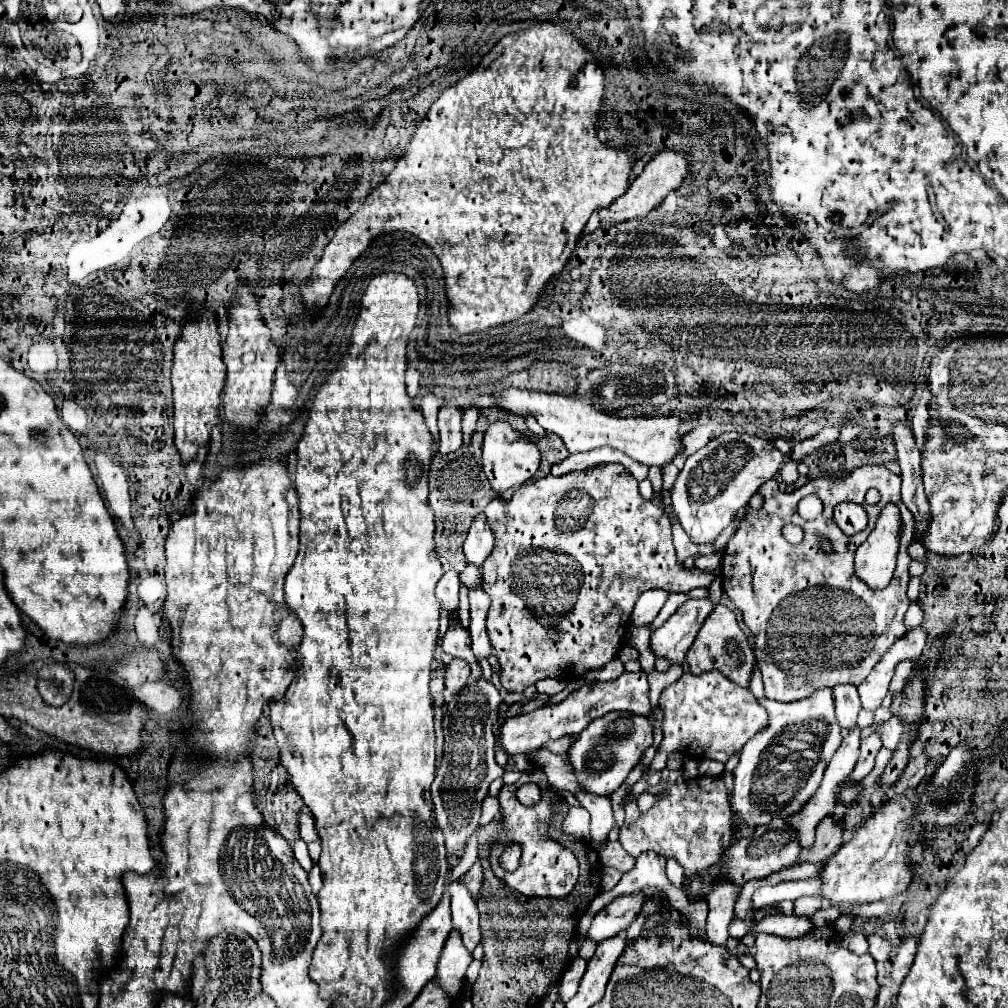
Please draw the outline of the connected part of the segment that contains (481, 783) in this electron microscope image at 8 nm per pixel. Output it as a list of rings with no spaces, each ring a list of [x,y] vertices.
[[[470,678],[468,686],[464,686],[464,690],[460,690],[458,694],[454,694],[450,702],[446,702],[446,714],[442,722],[444,756],[430,792],[436,824],[446,838],[448,858],[452,858],[452,854],[456,854],[458,858],[464,856],[464,848],[478,826],[480,806],[484,796],[488,794],[488,786],[496,778],[502,778],[502,774],[506,772],[494,760],[494,732],[492,732],[492,726],[500,718],[498,708],[502,702],[504,700],[500,692],[494,688],[490,680],[484,678],[478,680]]]

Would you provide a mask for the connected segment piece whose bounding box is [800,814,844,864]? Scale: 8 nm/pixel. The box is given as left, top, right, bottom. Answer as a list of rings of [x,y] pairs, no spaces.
[[[828,814],[828,818],[824,818],[824,822],[820,822],[820,826],[816,828],[814,848],[812,850],[802,848],[800,862],[808,860],[808,862],[820,864],[822,860],[830,858],[842,846],[842,832],[844,832],[842,816]]]

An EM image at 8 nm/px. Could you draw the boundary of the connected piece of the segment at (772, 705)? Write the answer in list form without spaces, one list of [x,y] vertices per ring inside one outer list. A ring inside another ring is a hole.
[[[832,688],[828,690],[816,690],[812,696],[796,700],[796,702],[776,702],[776,700],[758,700],[766,712],[768,712],[768,726],[762,728],[754,738],[746,742],[740,754],[740,762],[734,768],[734,794],[732,794],[732,842],[740,838],[740,824],[746,822],[746,826],[760,826],[770,824],[774,818],[790,818],[816,794],[816,788],[820,788],[824,770],[832,758],[832,754],[840,748],[842,734],[840,724],[834,714],[834,694]]]

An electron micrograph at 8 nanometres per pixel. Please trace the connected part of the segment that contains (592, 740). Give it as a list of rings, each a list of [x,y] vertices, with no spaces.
[[[612,712],[598,720],[592,720],[574,742],[568,758],[578,776],[578,784],[592,794],[608,796],[628,776],[628,772],[638,764],[642,752],[652,744],[652,724],[646,716],[628,714],[628,712]]]

